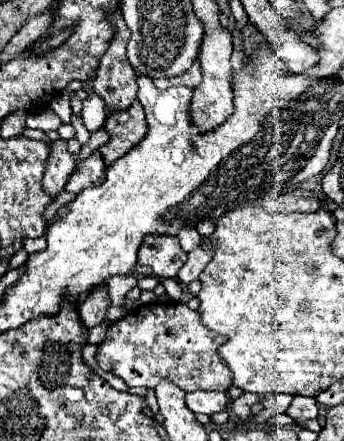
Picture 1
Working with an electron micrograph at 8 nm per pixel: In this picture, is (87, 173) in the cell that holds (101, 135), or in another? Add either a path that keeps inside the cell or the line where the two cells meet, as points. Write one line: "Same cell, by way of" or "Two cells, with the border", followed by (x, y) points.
Two cells, with the border (83, 159), (89, 158), (95, 151), (99, 151)

